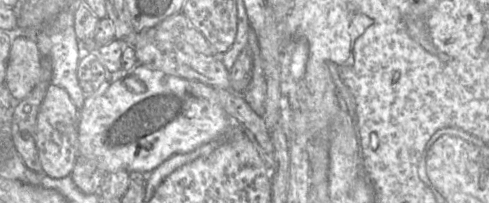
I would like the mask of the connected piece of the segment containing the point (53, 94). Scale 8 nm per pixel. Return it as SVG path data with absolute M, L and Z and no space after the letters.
M48 84L40 103L36 125L35 146L37 149L37 172L49 178L70 176L78 154L78 110L62 88Z

